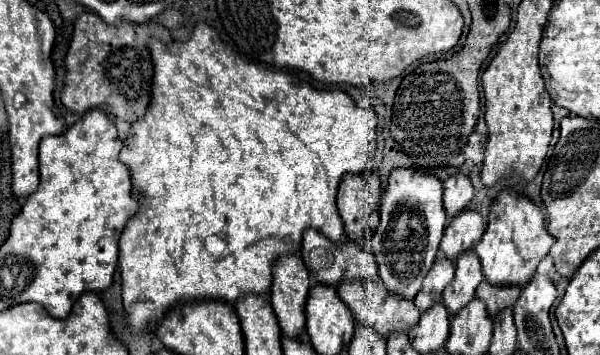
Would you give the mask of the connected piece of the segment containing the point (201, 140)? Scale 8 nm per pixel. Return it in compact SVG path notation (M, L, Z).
M199 23L193 29L191 39L185 43L173 41L171 45L165 45L163 41L151 39L151 57L155 61L153 99L143 121L137 121L131 125L131 135L125 139L119 155L119 161L125 163L131 171L133 187L143 193L141 209L127 223L127 229L121 233L121 239L119 239L119 267L121 267L121 281L123 281L125 327L133 335L145 335L149 331L155 331L157 325L165 319L165 315L175 305L185 305L193 301L195 303L223 301L235 307L235 303L245 295L267 297L271 293L275 261L279 261L283 255L299 255L303 233L307 229L319 231L321 235L325 235L329 241L337 245L345 241L343 221L337 213L335 197L345 175L349 173L363 175L371 169L373 157L375 157L375 129L377 129L377 115L373 107L363 109L355 105L351 97L339 89L319 91L319 89L313 89L311 83L295 79L295 75L291 73L285 73L279 69L267 69L267 67L259 67L243 61L235 51L225 47L217 31L205 23Z

